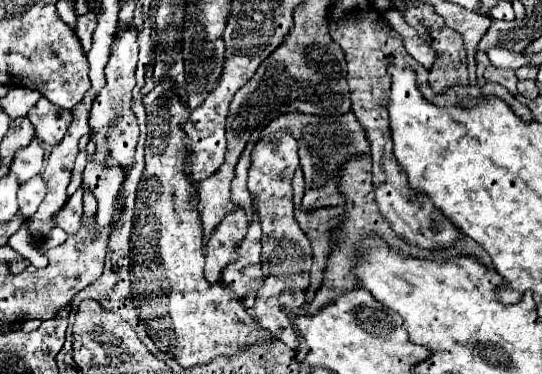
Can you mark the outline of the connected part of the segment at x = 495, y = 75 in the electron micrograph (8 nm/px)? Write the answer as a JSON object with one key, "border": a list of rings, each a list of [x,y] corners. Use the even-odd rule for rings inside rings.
{"border":[[[488,67],[488,69],[484,71],[484,79],[490,79],[490,81],[494,81],[494,83],[500,83],[500,85],[504,85],[510,93],[516,95],[516,83],[518,83],[518,79],[516,79],[516,75],[514,75],[512,69]]]}

